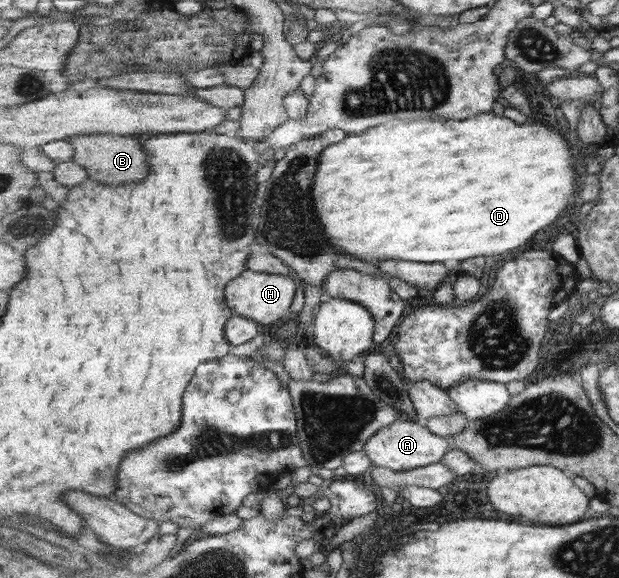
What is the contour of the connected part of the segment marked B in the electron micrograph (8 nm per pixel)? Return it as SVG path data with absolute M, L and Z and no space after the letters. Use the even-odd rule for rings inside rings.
M83 134L68 137L74 147L73 160L81 164L89 172L90 179L98 182L110 182L114 186L118 184L130 184L130 182L142 182L150 174L148 156L142 148L142 139L121 134Z

